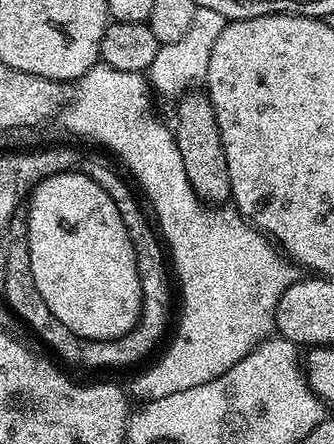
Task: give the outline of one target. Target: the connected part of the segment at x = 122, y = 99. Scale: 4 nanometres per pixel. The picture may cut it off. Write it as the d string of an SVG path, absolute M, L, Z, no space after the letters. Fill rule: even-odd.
M98 63L86 71L83 84L85 86L76 90L75 96L60 114L59 121L75 136L106 145L129 168L130 175L141 184L153 208L151 213L156 228L167 246L172 268L177 268L176 280L177 277L181 280L181 322L177 325L177 334L166 347L165 354L127 385L128 392L134 398L137 396L138 402L144 403L163 399L163 395L187 391L187 387L199 387L199 383L211 383L211 379L235 367L239 359L274 332L275 307L283 291L298 280L298 266L266 234L254 229L236 208L210 207L197 198L183 171L183 159L179 159L179 147L173 138L172 128L168 124L165 126L153 114L153 101L149 98L151 86L145 73L119 71Z

